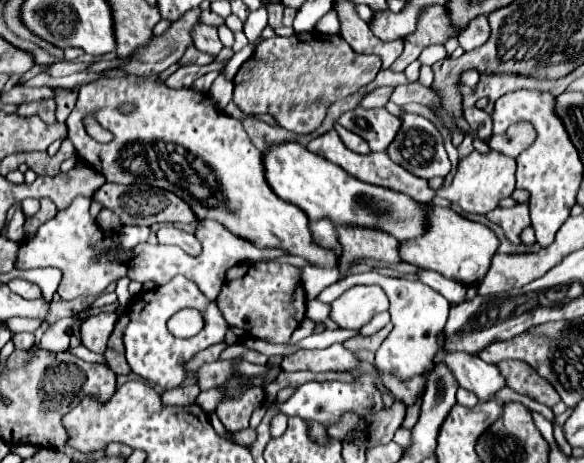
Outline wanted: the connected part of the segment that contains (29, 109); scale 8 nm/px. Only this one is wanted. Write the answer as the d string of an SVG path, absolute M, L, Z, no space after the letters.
M39 100L39 102L29 102L29 104L21 104L17 114L21 116L39 116L43 122L53 124L55 122L55 100Z

